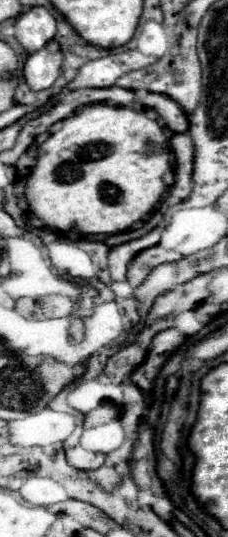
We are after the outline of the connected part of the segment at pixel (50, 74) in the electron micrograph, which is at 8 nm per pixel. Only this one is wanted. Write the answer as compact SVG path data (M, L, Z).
M51 40L43 50L33 52L23 68L27 86L31 90L45 90L53 86L53 82L61 74L61 62L63 62L63 54L55 40Z

